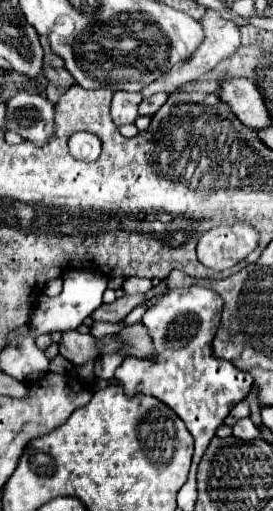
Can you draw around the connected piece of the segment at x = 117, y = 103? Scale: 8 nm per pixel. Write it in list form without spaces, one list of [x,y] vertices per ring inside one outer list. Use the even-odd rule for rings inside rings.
[[[116,91],[112,99],[112,119],[116,125],[122,123],[134,123],[138,115],[138,105],[142,101],[140,93],[128,93],[128,91]]]

